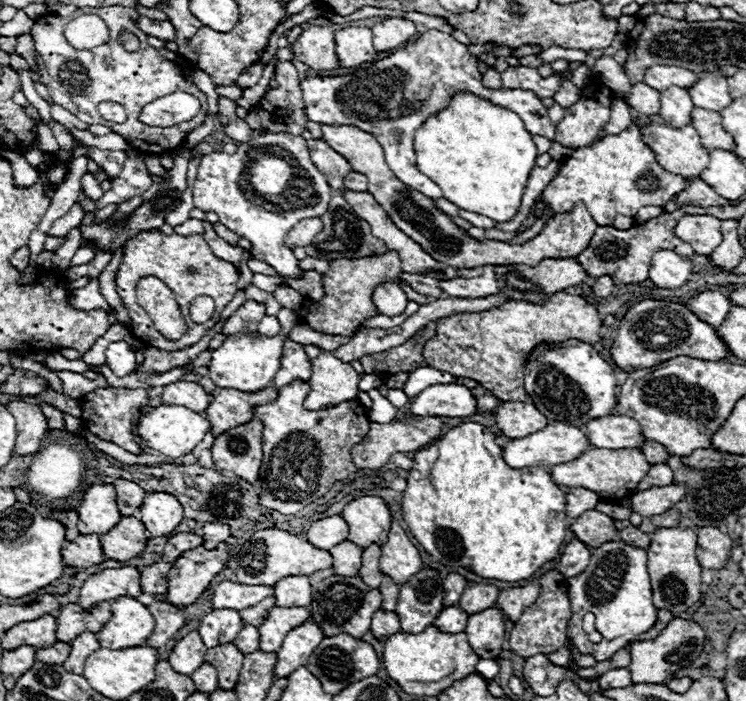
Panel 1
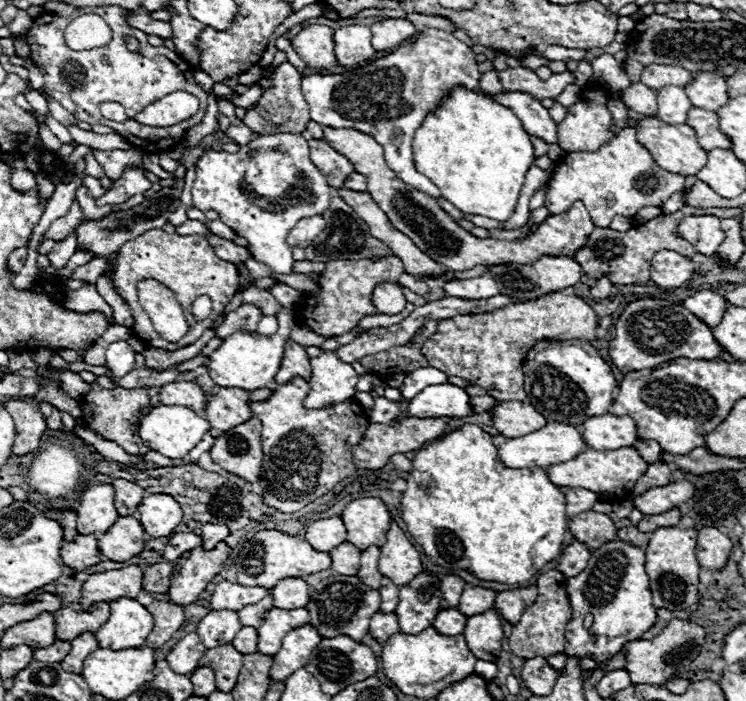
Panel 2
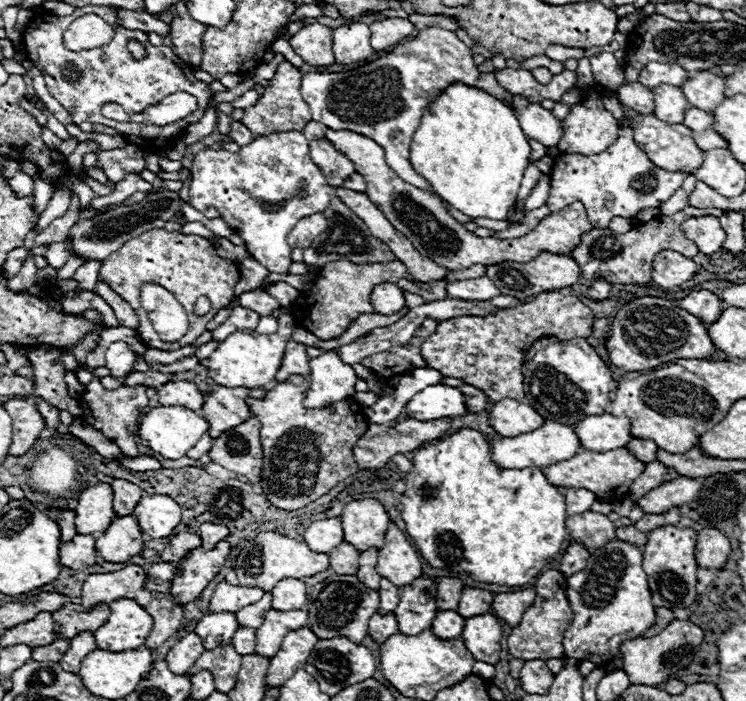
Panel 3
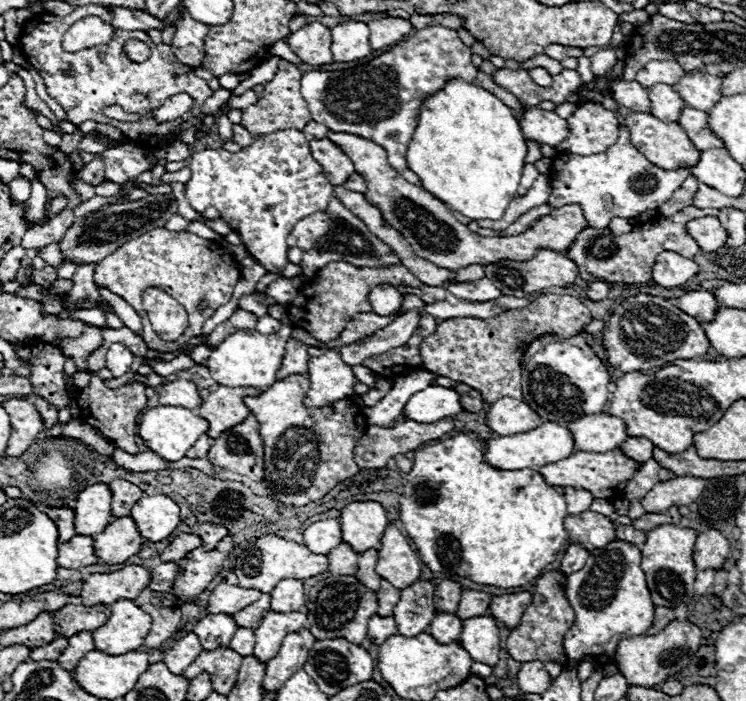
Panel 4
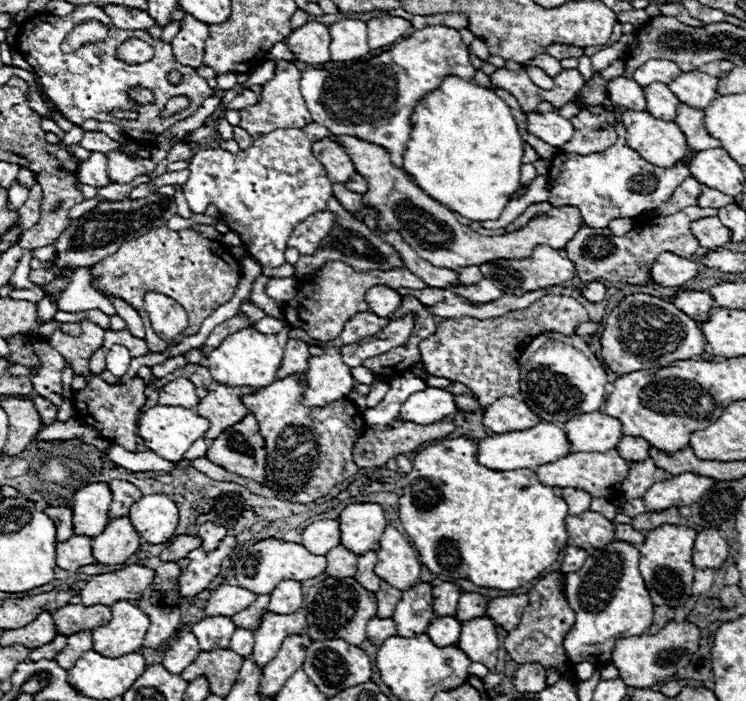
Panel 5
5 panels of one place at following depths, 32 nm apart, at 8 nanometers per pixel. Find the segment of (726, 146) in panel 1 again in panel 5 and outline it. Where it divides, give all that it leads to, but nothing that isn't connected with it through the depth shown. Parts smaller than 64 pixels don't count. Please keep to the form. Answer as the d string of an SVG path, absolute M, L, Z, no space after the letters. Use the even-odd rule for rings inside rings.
M680 104L676 108L674 122L684 132L686 142L688 142L688 146L692 146L692 150L708 150L708 148L720 146L720 142L716 138L712 138L708 132L704 132L702 110L696 110L696 108Z

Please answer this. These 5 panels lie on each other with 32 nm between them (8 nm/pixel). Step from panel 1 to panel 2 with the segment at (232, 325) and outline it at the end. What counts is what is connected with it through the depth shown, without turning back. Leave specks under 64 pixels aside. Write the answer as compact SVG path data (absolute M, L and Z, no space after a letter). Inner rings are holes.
M240 306L236 310L232 310L226 320L216 328L216 336L218 338L226 338L228 334L234 334L236 330L256 330L258 322L262 318L262 312L254 306Z

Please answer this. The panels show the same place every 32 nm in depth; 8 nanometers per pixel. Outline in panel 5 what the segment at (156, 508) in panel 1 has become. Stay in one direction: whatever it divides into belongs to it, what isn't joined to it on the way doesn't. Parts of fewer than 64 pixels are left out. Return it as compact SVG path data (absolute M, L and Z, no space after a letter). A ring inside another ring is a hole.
M148 494L130 508L128 518L144 542L164 544L178 526L178 508L164 494Z

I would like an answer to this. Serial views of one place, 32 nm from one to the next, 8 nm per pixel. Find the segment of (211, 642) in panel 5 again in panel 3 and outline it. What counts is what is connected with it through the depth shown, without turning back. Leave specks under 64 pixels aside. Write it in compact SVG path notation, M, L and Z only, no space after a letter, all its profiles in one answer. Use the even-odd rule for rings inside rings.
M218 612L218 614L206 614L194 628L194 632L200 636L200 642L206 650L214 650L218 646L228 646L236 634L240 624L236 622L236 616L232 612Z

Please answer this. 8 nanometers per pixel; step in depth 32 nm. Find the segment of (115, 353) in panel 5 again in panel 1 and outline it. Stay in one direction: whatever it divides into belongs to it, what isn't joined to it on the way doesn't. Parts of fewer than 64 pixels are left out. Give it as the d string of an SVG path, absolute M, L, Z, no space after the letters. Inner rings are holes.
M112 342L106 350L106 364L116 376L126 376L136 370L136 350L126 342Z

